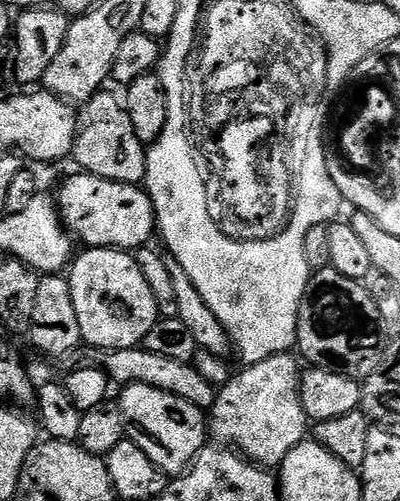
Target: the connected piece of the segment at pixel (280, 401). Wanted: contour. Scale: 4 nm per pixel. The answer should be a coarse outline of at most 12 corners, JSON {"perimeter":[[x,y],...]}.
{"perimeter":[[297,361],[252,362],[220,386],[213,437],[263,468],[308,438]]}

